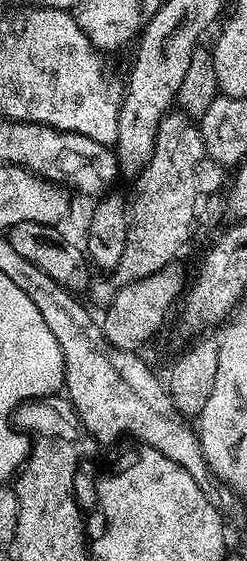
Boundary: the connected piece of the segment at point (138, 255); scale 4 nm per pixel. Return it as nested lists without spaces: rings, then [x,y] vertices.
[[[171,109],[166,112],[159,123],[151,159],[136,176],[138,196],[134,201],[132,199],[133,222],[129,224],[123,257],[120,259],[118,267],[112,271],[115,284],[132,283],[136,279],[148,277],[179,258],[178,254],[181,253],[182,246],[189,241],[190,234],[194,231],[194,206],[198,202],[200,203],[194,178],[197,165],[207,154],[206,147],[208,147],[208,143],[202,137],[199,124],[187,112],[181,109]]]

